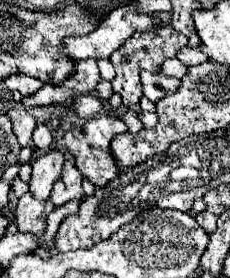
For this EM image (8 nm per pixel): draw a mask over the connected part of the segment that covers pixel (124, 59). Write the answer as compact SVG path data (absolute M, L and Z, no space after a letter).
M162 27L162 31L154 33L154 35L134 35L132 39L128 39L118 51L114 51L110 55L110 61L116 69L116 77L112 81L112 87L116 93L120 93L122 97L122 103L130 109L134 109L136 113L140 113L140 107L138 107L138 101L142 97L142 87L138 83L138 69L146 69L146 71L156 71L164 59L168 57L174 57L184 45L188 45L188 39L174 31L174 27Z

